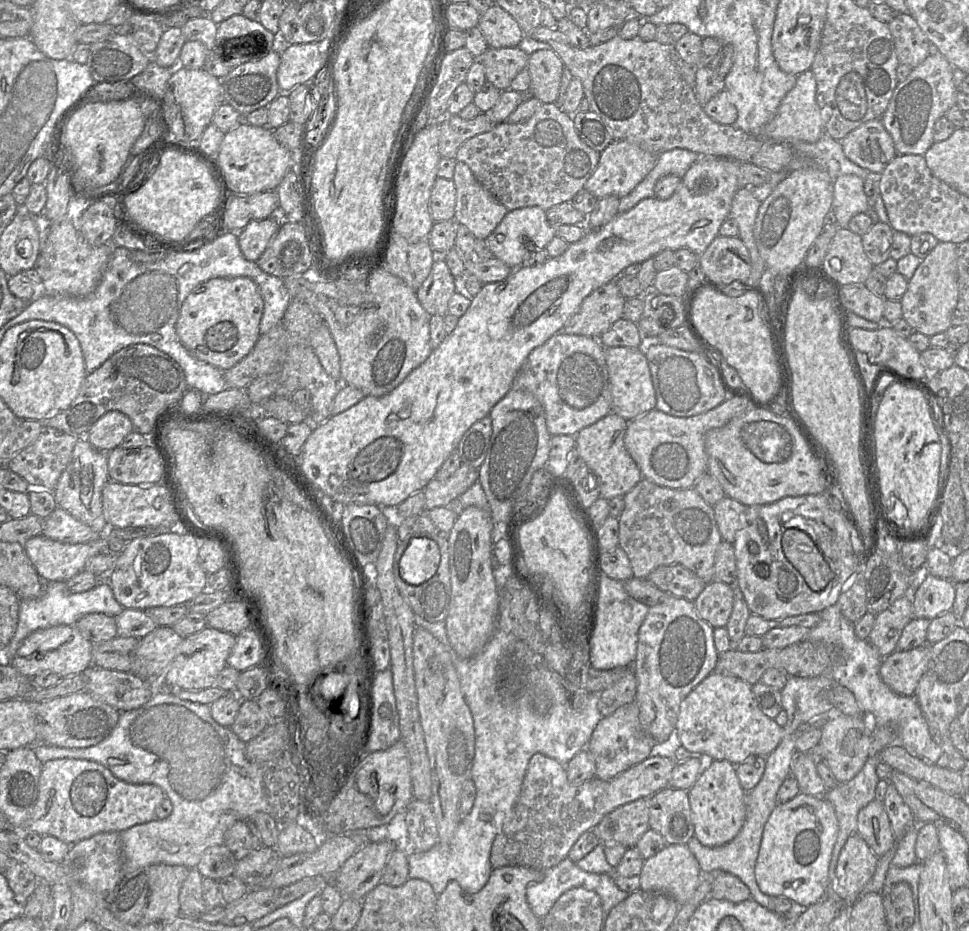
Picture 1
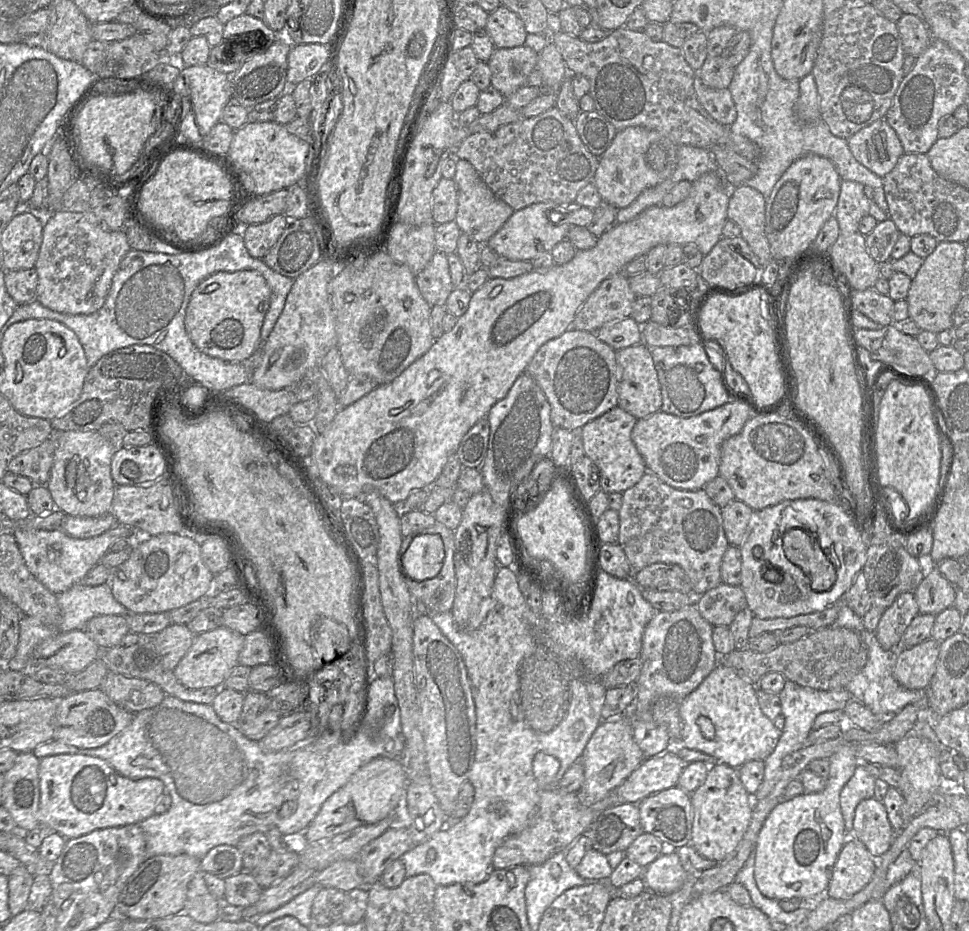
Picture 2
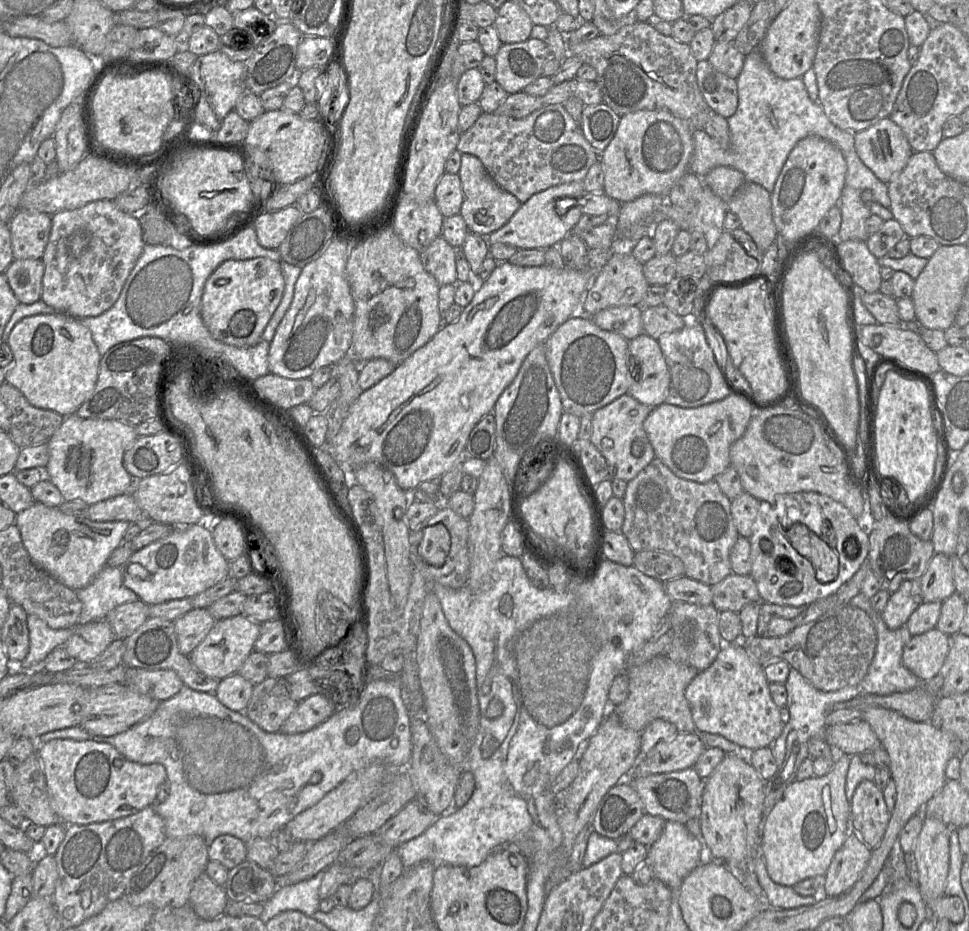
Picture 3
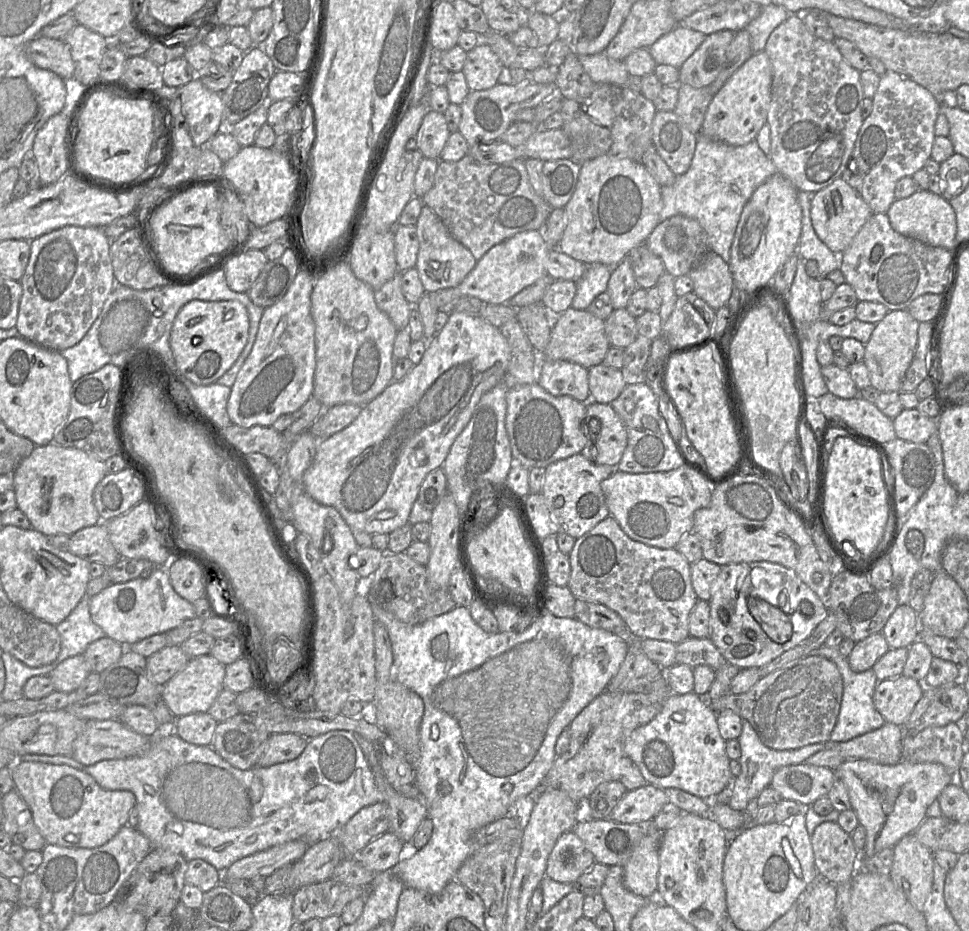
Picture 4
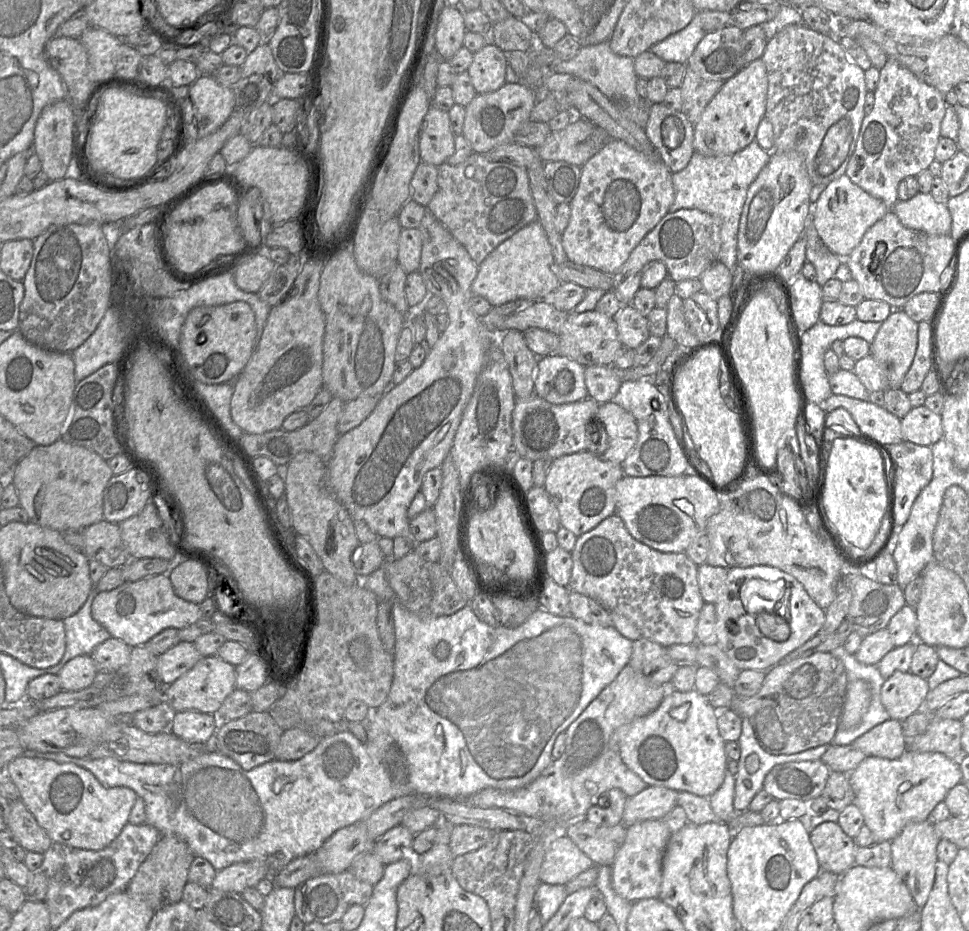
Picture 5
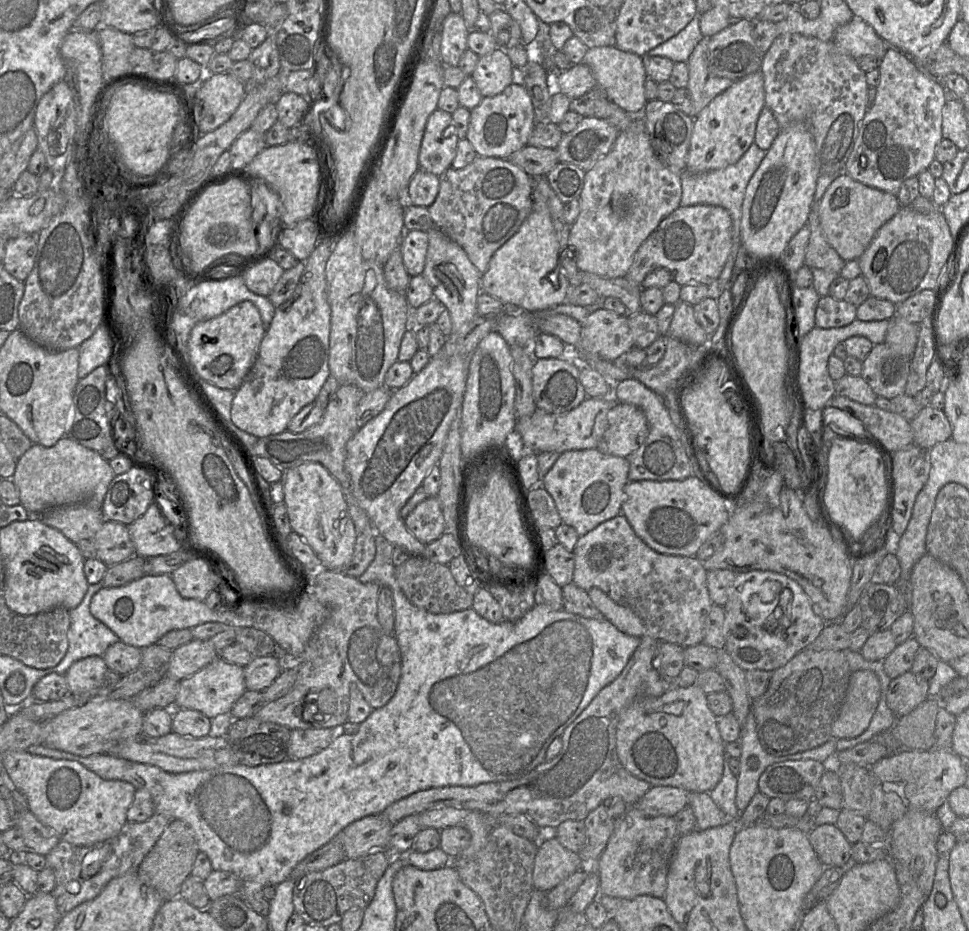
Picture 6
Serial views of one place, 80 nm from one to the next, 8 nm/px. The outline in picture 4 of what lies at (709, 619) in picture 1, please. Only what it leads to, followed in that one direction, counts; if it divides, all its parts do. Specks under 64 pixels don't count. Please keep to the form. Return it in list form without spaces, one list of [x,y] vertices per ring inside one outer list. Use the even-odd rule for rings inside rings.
[[[760,561],[721,567],[711,586],[710,639],[733,666],[760,668],[770,663],[807,639],[828,615],[819,597],[782,565]]]

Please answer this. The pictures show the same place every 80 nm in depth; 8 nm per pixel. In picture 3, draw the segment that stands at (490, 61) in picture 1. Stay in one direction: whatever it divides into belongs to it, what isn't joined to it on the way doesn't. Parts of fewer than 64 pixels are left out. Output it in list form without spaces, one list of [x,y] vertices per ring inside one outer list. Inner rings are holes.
[[[529,38],[523,42],[502,44],[494,58],[495,80],[509,94],[514,94],[537,80],[545,62],[554,57],[545,41]]]

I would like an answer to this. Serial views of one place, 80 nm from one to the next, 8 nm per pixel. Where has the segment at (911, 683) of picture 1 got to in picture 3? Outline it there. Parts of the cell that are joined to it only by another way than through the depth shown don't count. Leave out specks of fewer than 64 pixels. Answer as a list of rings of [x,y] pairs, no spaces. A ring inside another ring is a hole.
[[[934,628],[907,637],[902,663],[911,673],[927,682],[941,670],[949,652],[949,636]]]

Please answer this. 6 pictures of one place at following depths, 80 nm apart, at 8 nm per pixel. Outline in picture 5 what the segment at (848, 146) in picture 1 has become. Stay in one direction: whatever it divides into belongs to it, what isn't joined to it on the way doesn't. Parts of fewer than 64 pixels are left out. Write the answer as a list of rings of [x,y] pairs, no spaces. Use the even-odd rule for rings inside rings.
[[[888,58],[880,70],[874,95],[874,107],[863,119],[845,174],[891,209],[898,201],[899,183],[906,177],[917,177],[935,160],[946,101],[936,88],[918,79],[892,58]]]

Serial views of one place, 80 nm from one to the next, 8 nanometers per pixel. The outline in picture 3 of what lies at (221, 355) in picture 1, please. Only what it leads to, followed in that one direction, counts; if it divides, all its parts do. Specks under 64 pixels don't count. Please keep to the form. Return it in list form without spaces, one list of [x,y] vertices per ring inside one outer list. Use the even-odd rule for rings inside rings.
[[[266,257],[248,260],[226,260],[205,282],[201,318],[211,336],[225,344],[237,347],[255,345],[284,292],[284,277],[280,262]]]

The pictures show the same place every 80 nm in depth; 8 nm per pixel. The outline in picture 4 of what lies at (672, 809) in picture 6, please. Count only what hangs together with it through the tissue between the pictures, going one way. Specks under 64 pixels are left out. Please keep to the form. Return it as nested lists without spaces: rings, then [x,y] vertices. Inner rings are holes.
[[[646,783],[636,790],[627,791],[608,818],[628,824],[651,821],[668,802],[664,789]]]

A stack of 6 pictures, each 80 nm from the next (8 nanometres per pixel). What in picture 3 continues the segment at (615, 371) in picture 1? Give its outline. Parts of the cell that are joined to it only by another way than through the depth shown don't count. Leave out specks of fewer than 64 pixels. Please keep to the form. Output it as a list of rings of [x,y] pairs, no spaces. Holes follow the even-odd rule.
[[[642,332],[630,340],[627,366],[632,374],[628,394],[652,408],[665,402],[670,373],[657,339]]]

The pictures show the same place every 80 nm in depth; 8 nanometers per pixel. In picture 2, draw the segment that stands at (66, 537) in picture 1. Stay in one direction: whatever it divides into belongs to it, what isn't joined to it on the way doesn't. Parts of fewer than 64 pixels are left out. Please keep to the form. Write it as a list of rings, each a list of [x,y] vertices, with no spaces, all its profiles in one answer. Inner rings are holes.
[[[111,513],[98,517],[66,515],[60,529],[73,538],[85,539],[99,536],[116,524],[116,519]]]

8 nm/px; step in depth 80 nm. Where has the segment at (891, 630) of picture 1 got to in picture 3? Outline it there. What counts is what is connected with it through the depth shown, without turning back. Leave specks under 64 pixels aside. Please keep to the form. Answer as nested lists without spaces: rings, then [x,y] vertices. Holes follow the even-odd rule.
[[[919,580],[904,581],[899,589],[891,594],[881,613],[882,619],[888,629],[901,629],[911,614],[924,602]]]

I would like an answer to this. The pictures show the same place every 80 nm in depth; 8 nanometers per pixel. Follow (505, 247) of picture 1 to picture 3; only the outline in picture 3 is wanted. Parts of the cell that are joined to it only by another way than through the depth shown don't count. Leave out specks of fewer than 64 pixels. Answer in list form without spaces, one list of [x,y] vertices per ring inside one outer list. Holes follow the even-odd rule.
[[[583,180],[559,184],[534,194],[519,207],[505,225],[488,235],[489,244],[503,243],[518,249],[557,246],[582,217],[577,200],[585,194]]]

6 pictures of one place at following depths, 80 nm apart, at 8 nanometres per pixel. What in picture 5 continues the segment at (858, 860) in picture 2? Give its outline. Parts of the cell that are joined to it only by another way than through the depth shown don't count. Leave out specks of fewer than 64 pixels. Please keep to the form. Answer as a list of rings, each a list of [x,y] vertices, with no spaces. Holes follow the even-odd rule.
[[[823,822],[809,832],[821,869],[841,877],[855,864],[857,844],[837,822]]]

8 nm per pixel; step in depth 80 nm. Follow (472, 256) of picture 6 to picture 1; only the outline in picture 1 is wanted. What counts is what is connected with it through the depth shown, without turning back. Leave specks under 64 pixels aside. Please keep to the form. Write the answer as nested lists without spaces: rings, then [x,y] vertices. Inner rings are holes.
[[[456,162],[453,181],[456,187],[455,222],[466,226],[475,239],[485,240],[508,209],[476,179],[467,164]]]

